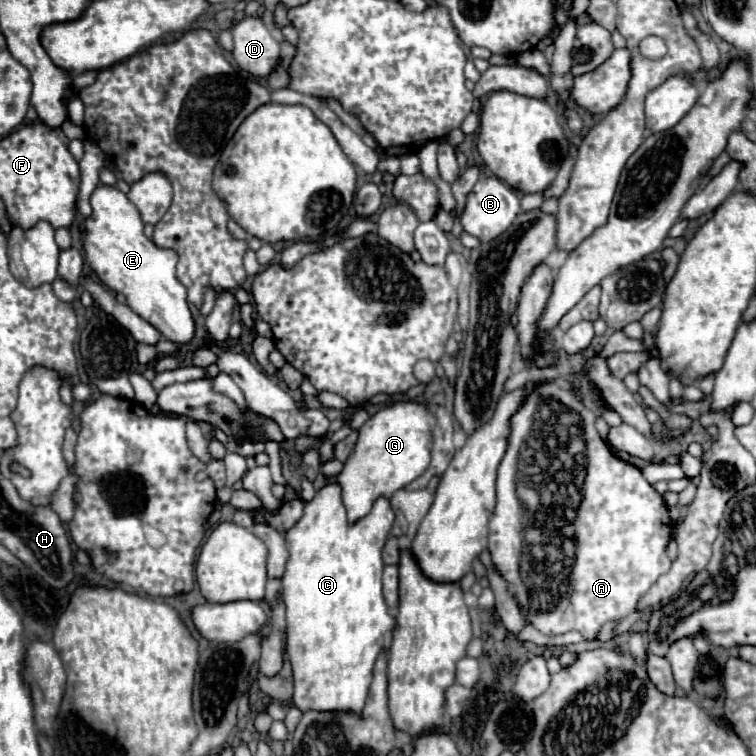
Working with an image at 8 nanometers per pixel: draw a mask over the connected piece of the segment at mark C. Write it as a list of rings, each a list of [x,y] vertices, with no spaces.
[[[326,483],[318,493],[316,497],[306,503],[304,507],[304,515],[302,519],[290,529],[286,531],[286,545],[288,545],[288,563],[286,563],[286,571],[282,575],[282,597],[284,597],[284,603],[286,603],[286,623],[288,623],[288,629],[286,629],[286,635],[288,635],[288,643],[286,643],[286,653],[288,653],[288,659],[290,659],[290,665],[292,665],[292,673],[294,673],[294,695],[292,695],[292,705],[298,707],[300,711],[346,711],[346,713],[354,713],[360,717],[362,713],[362,707],[366,703],[366,695],[368,695],[368,687],[372,683],[372,671],[374,671],[374,663],[378,659],[378,655],[390,647],[390,637],[396,629],[396,619],[388,613],[388,605],[384,601],[384,595],[382,595],[382,571],[384,571],[384,563],[382,563],[382,547],[388,539],[388,533],[390,533],[390,527],[394,523],[394,511],[390,507],[390,501],[388,499],[378,499],[372,507],[372,511],[362,517],[354,527],[348,525],[346,521],[346,509],[342,505],[342,497],[340,497],[340,487],[336,483]]]

